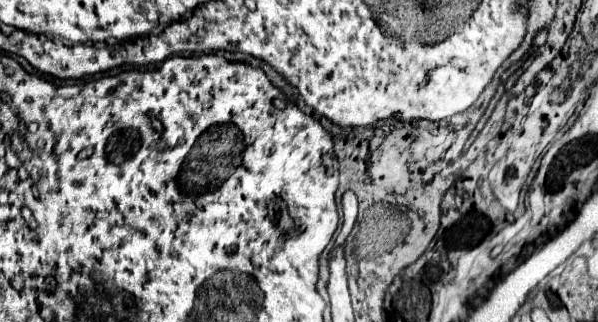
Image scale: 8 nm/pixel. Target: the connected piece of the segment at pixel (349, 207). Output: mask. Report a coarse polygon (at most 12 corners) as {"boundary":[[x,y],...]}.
{"boundary":[[347,191],[343,195],[343,227],[335,243],[345,243],[357,221],[357,197]]}

